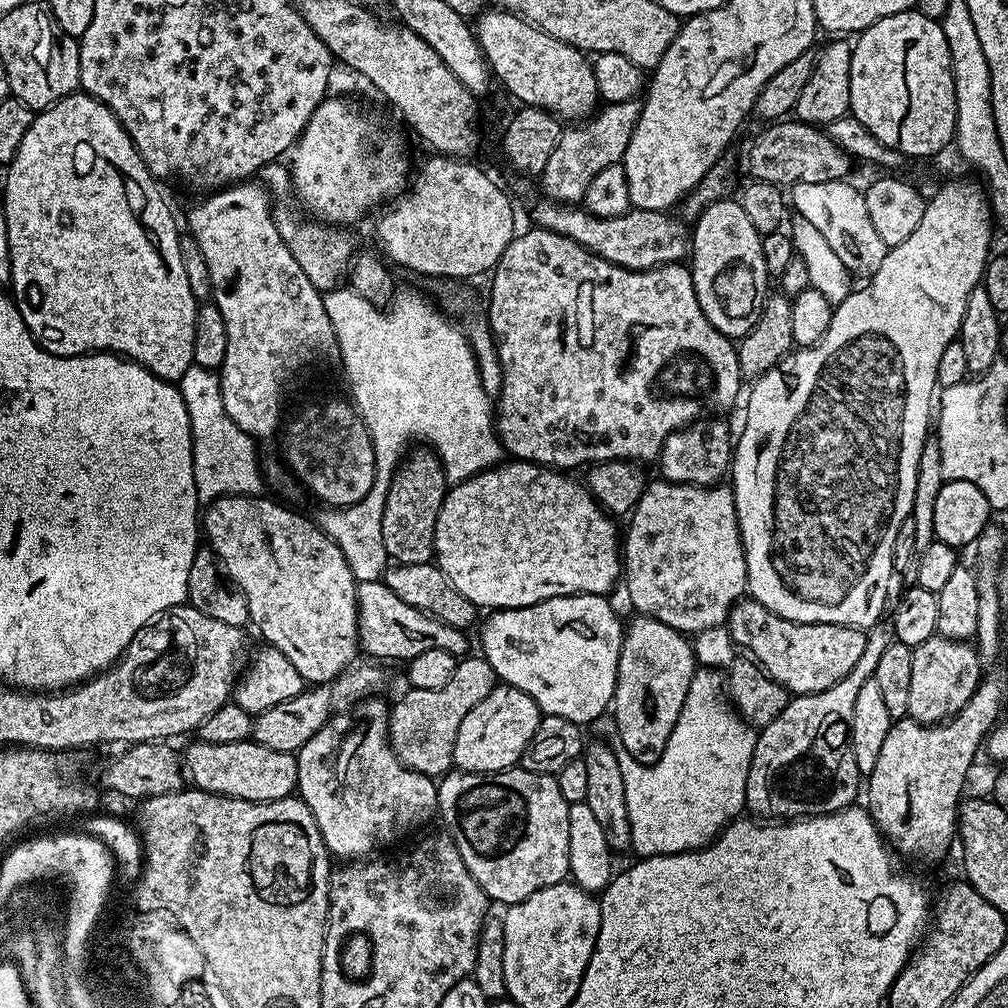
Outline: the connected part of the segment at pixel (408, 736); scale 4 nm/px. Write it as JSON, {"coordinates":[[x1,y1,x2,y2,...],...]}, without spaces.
{"coordinates":[[480,654,457,659,450,682,446,682,446,686,438,686,438,690,409,687,408,693,396,705,391,705,388,714,388,741,392,743,400,763,433,778,443,777,453,767,454,738,458,738,462,718,466,718,466,714,470,714,470,710,474,710,474,706,478,706,478,702,497,687,496,672]]}

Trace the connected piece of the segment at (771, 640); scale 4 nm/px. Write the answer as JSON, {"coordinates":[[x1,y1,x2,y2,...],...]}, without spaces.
{"coordinates":[[751,598,737,600,728,615,726,627,736,646,746,650,747,655,751,656,772,680,797,696,830,690,830,686,842,682,842,678,846,678,846,674,854,670,858,658,862,658,862,650,866,650,868,637,865,629,850,624,799,624,788,620,785,616,774,614,766,606]]}

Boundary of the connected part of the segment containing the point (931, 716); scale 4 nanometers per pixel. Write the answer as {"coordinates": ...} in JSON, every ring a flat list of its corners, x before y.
{"coordinates":[[942,635,931,636,926,642,912,649,914,663,912,663,910,677,910,710,908,716,919,724,939,724,941,720,948,720,970,702,974,690,982,679,977,645,966,640,951,640]]}

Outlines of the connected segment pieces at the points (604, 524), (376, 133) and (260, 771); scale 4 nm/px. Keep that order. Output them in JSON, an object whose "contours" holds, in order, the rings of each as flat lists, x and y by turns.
{"contours":[[[509,459,501,462,485,472,471,476,469,480,462,481,461,484,452,484,447,489,445,500,442,502,441,509,438,511,436,533,433,538,435,548,435,563,450,578,452,585,458,590,458,594,466,594,470,602,474,602,477,609,499,610,501,608,525,608,534,606,543,600,549,600,555,596,603,596,609,595,608,591,615,586,616,580,622,576,622,536,616,533,617,521,609,513,601,508,600,503,592,496,583,483,571,480,571,475,555,468,545,468,542,464,532,464,528,460]],[[325,98,304,127,291,153,290,171,296,199,309,213,313,212,311,215,317,221,328,226,352,226,348,224,362,219,367,212,375,213,381,206,395,201,409,187,413,168,408,161,408,144,394,125,380,124,378,113,359,108,352,100,332,99]],[[251,739,229,744,195,743,183,753,182,764,187,779,201,792,233,796,235,800,281,800,297,791,298,766,293,753,270,750]]]}

